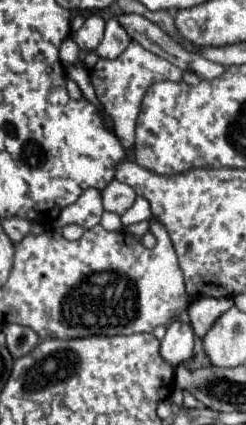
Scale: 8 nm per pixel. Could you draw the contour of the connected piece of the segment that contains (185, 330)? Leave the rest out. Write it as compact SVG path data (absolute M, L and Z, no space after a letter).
M172 321L168 325L168 331L160 343L160 355L178 367L182 361L192 357L194 349L194 331L188 321Z

